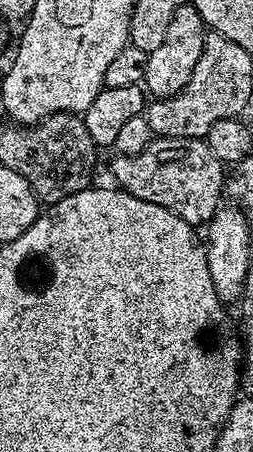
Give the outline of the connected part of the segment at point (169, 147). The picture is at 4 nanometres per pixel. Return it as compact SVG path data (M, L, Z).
M162 136L152 138L145 146L144 152L136 152L133 156L120 156L112 164L112 176L123 191L134 194L134 198L142 198L146 202L154 202L154 206L162 206L178 218L182 218L193 226L207 225L217 210L222 206L220 192L226 188L226 165L214 158L214 150L210 150L207 139L170 138Z

